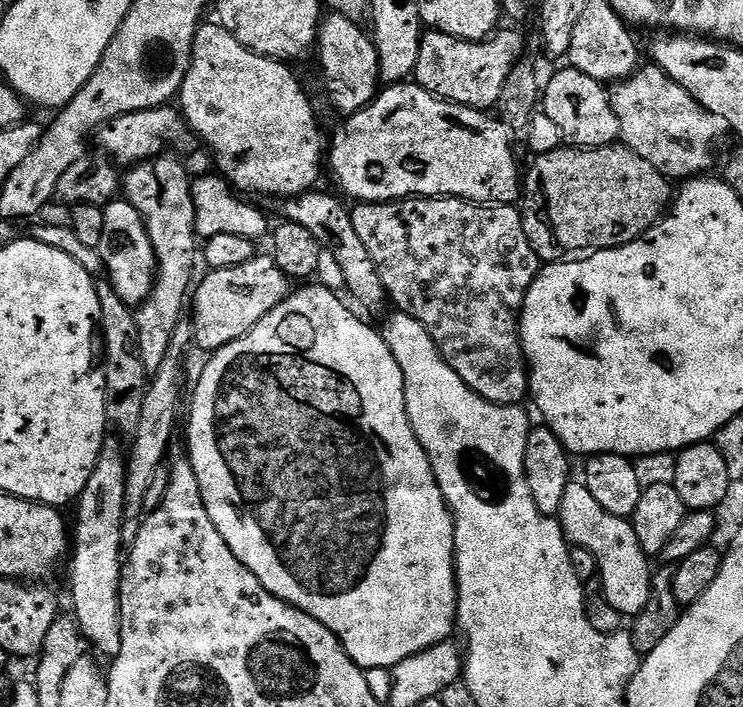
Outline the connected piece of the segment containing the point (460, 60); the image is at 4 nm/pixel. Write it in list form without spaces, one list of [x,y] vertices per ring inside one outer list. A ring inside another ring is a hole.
[[[431,30],[425,31],[418,50],[418,66],[414,73],[415,83],[433,96],[441,100],[449,100],[451,104],[464,104],[468,108],[492,110],[499,102],[499,91],[506,82],[512,67],[525,55],[524,40],[516,32],[497,31],[486,40],[459,40],[450,34],[442,34]]]

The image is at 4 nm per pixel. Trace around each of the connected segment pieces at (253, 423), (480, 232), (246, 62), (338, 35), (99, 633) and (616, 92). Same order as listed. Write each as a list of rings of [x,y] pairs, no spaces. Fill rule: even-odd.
[[[312,282],[311,284],[309,288],[300,288],[297,292],[295,289],[281,304],[274,306],[274,310],[270,310],[270,314],[266,314],[266,318],[262,318],[262,322],[258,322],[258,326],[254,326],[254,330],[250,330],[242,338],[238,338],[234,342],[222,346],[219,350],[207,357],[208,365],[201,370],[200,381],[196,384],[196,393],[192,396],[192,413],[188,416],[188,452],[186,452],[186,456],[194,466],[194,474],[198,478],[198,486],[202,490],[204,505],[214,522],[214,526],[218,530],[218,534],[222,534],[226,546],[230,546],[232,553],[251,570],[254,578],[258,578],[258,582],[262,582],[265,590],[271,596],[278,597],[282,602],[286,602],[290,606],[294,606],[298,610],[310,614],[310,618],[322,622],[322,626],[326,626],[326,630],[330,630],[339,638],[340,645],[344,647],[348,657],[358,667],[365,670],[370,668],[386,668],[391,670],[398,662],[402,662],[406,658],[410,658],[430,646],[445,643],[451,637],[448,635],[451,634],[452,628],[454,632],[454,629],[457,627],[456,543],[454,542],[456,523],[452,520],[452,511],[449,510],[448,503],[444,501],[444,495],[436,481],[436,475],[432,469],[430,458],[426,454],[426,450],[418,442],[418,438],[408,421],[408,415],[406,414],[406,394],[404,393],[404,375],[402,374],[402,370],[398,370],[398,362],[394,358],[390,346],[386,346],[383,335],[377,329],[375,332],[366,321],[359,320],[339,300],[341,297],[337,293],[324,288],[320,283]]]
[[[409,198],[386,204],[357,203],[351,214],[354,230],[382,278],[387,299],[428,328],[454,374],[484,400],[523,405],[530,396],[530,377],[524,345],[520,343],[520,312],[542,261],[526,238],[521,209],[511,204],[489,206],[455,198]]]
[[[208,22],[201,23],[200,27],[196,29],[196,37],[194,38],[194,46],[192,47],[192,61],[190,62],[190,70],[186,74],[186,78],[182,82],[182,86],[180,87],[180,94],[178,97],[178,107],[181,112],[184,114],[185,120],[188,122],[188,127],[192,129],[193,133],[197,137],[200,136],[202,139],[205,140],[206,143],[208,143],[208,148],[210,151],[212,151],[212,156],[214,159],[216,159],[216,164],[220,169],[218,169],[219,175],[223,177],[225,181],[237,193],[240,194],[248,194],[244,192],[253,192],[256,196],[280,196],[279,198],[295,198],[298,196],[301,196],[304,192],[311,192],[313,189],[317,187],[316,179],[320,176],[320,164],[322,168],[322,161],[325,159],[326,156],[326,136],[324,140],[324,136],[322,133],[320,133],[320,124],[318,121],[316,121],[316,112],[314,109],[312,109],[312,104],[310,101],[308,101],[308,96],[306,93],[304,93],[304,88],[302,85],[300,85],[300,80],[298,77],[295,76],[294,73],[291,72],[289,65],[287,63],[274,60],[271,56],[259,56],[257,52],[251,52],[246,46],[242,46],[242,42],[238,42],[238,38],[234,38],[225,28],[221,28],[219,23],[211,22],[212,24],[208,24]]]
[[[330,12],[321,19],[317,32],[317,49],[318,53],[320,52],[320,72],[324,90],[329,102],[342,113],[342,116],[361,112],[370,101],[376,99],[382,88],[376,47],[372,44],[371,35],[365,29],[363,32],[360,27],[357,21],[348,19],[340,13]]]
[[[105,439],[90,482],[86,482],[75,505],[76,524],[74,520],[74,539],[70,544],[72,573],[68,576],[68,584],[72,587],[75,622],[97,657],[114,658],[120,649],[120,574],[122,553],[126,548],[124,499],[127,477],[125,445],[123,448],[116,440]]]
[[[655,66],[640,68],[610,92],[618,140],[676,182],[699,177],[716,160],[716,143],[726,132],[722,118],[707,112],[686,89]]]

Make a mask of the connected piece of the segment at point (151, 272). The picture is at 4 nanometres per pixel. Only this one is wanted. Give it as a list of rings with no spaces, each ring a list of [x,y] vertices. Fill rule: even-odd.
[[[113,198],[103,205],[104,217],[100,220],[100,244],[98,251],[104,263],[109,284],[129,306],[139,306],[148,299],[156,285],[156,255],[150,236],[144,226],[144,216],[123,198]]]

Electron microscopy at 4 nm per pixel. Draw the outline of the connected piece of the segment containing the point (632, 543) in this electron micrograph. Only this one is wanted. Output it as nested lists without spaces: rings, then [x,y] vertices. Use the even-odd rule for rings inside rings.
[[[580,480],[568,482],[566,494],[562,494],[558,519],[569,545],[589,551],[596,560],[598,580],[604,583],[604,599],[614,606],[614,610],[618,610],[620,617],[636,617],[652,593],[653,569],[648,568],[650,557],[642,550],[631,519],[602,510],[602,506],[598,506],[598,498],[594,498],[594,494],[590,494],[589,488]]]

